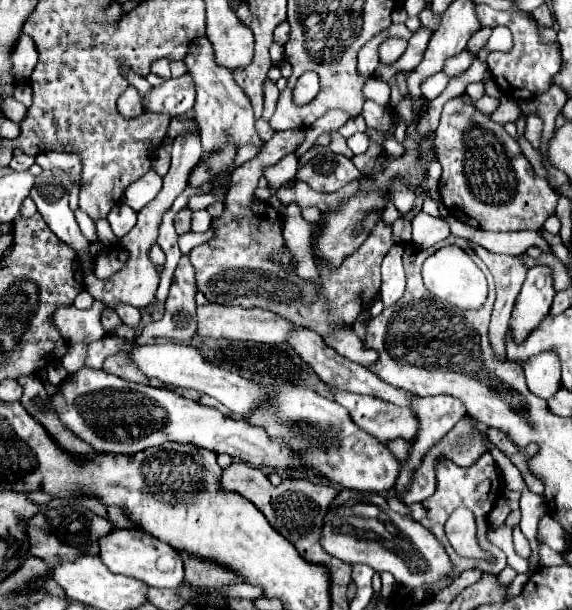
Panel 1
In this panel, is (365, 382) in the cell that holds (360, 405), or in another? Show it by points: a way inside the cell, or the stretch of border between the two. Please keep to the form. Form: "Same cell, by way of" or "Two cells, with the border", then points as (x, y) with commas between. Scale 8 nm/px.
Two cells, with the border (330, 387), (344, 392), (373, 396), (374, 398), (390, 402), (395, 407), (411, 407)

